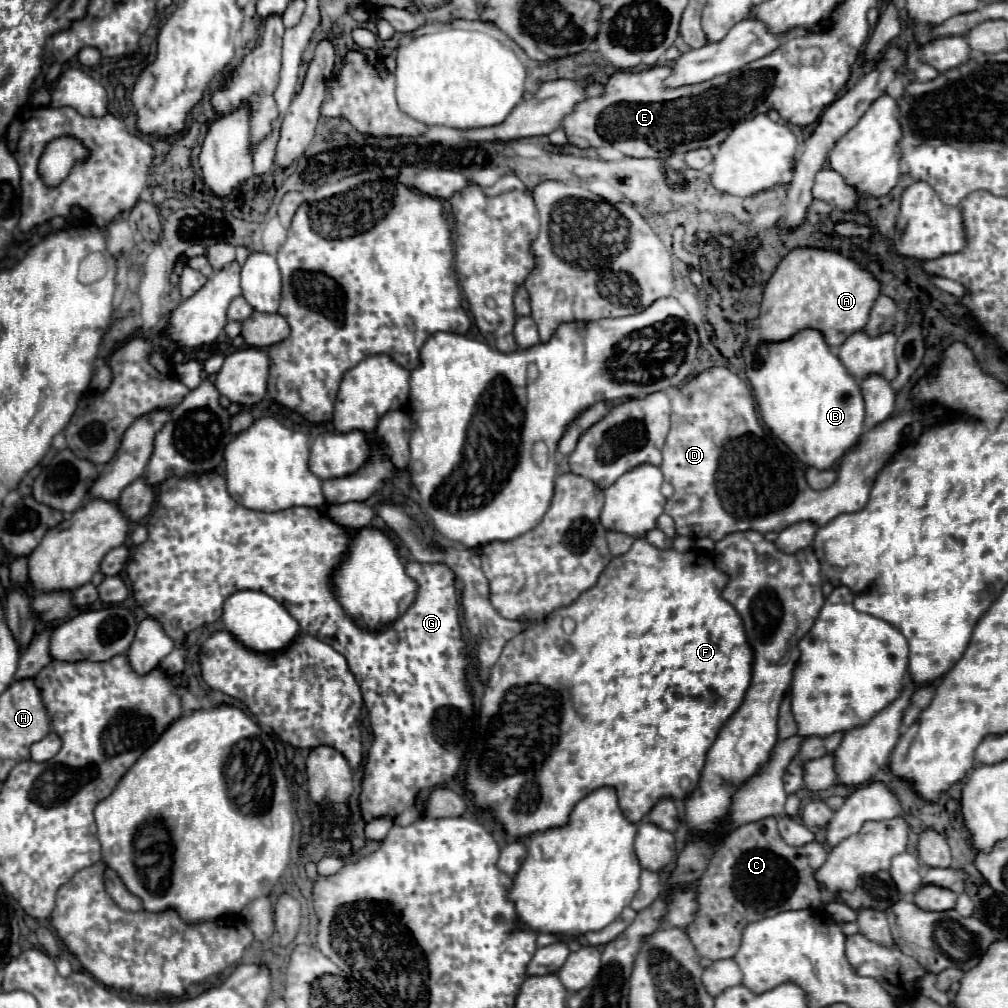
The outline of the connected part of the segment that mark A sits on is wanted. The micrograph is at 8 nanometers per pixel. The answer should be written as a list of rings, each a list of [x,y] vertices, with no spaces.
[[[794,248],[780,260],[764,288],[758,334],[766,342],[780,342],[802,328],[816,328],[830,346],[840,346],[850,334],[866,326],[880,286],[876,276],[854,258],[824,248]]]

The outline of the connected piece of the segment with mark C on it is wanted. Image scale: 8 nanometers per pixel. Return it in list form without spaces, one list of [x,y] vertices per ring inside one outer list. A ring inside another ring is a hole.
[[[774,818],[744,824],[728,834],[696,886],[698,910],[686,926],[696,952],[710,960],[732,958],[740,948],[746,924],[784,910],[818,908],[822,898],[814,872],[826,862],[828,852],[830,848],[822,842],[808,842],[804,846],[786,844],[778,834]]]

